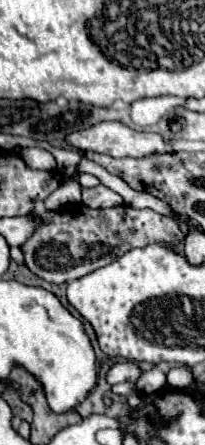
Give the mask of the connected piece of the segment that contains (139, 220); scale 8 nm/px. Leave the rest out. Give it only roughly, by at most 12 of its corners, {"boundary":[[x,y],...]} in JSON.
{"boundary":[[127,204],[39,212],[27,268],[63,284],[151,242],[175,220]]}

